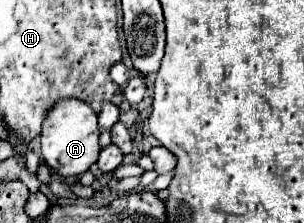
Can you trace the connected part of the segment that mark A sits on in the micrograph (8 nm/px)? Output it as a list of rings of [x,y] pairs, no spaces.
[[[61,98],[57,104],[53,104],[53,110],[45,116],[43,128],[41,128],[41,158],[43,162],[55,170],[57,174],[65,178],[79,176],[91,168],[91,164],[99,158],[99,126],[97,126],[97,114],[91,110],[87,102],[81,102],[77,98]]]

